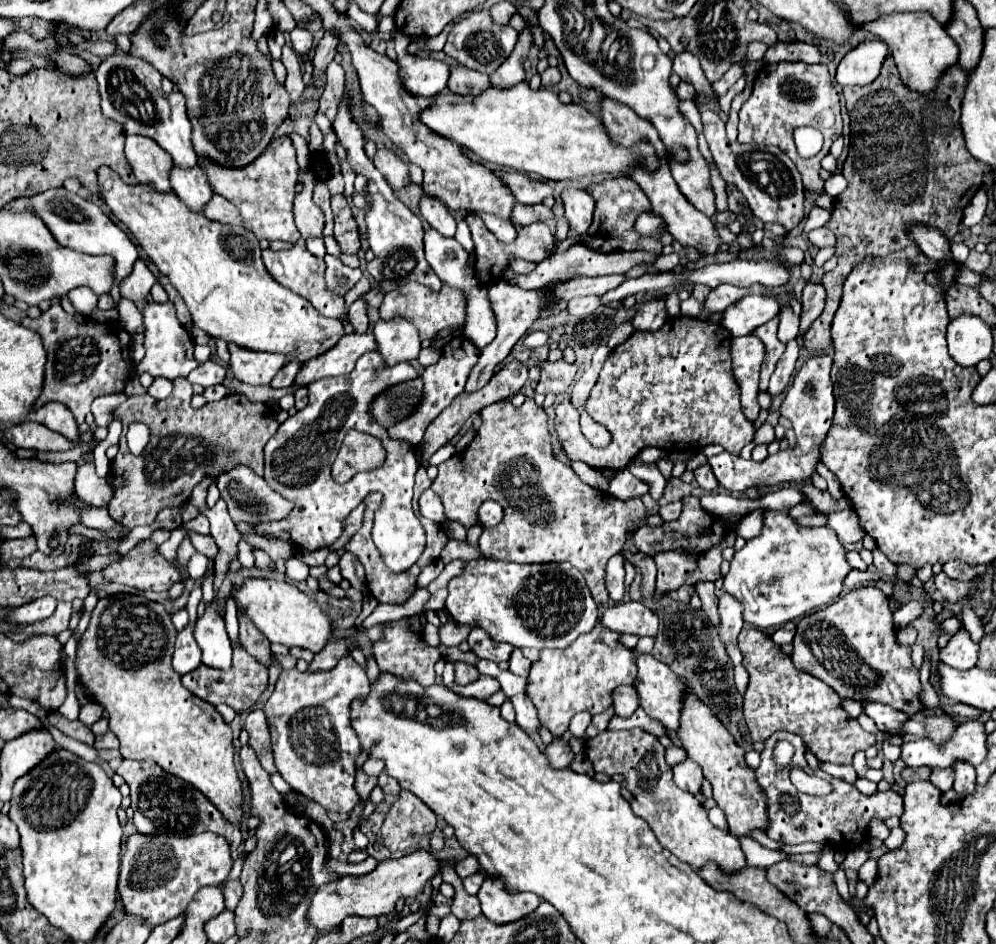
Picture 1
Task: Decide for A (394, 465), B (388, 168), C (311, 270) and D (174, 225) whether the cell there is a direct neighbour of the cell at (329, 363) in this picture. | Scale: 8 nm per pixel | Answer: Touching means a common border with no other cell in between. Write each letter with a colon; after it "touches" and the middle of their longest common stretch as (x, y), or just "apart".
A: touches (346, 373)
B: apart
C: apart
D: touches (324, 351)

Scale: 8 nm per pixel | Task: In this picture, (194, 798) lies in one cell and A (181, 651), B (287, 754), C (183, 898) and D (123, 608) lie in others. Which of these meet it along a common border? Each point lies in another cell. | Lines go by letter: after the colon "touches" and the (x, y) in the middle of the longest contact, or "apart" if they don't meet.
A: apart
B: apart
C: touches (186, 835)
D: touches (189, 783)

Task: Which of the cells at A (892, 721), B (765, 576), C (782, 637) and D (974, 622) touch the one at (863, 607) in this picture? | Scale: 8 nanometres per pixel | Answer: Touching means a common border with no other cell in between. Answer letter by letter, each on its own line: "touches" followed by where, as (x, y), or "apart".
A: touches (888, 705)
B: touches (832, 601)
C: touches (794, 633)
D: apart

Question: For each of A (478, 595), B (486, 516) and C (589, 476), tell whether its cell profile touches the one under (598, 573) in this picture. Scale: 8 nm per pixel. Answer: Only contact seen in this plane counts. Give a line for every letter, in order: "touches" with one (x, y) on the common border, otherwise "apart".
A: touches (550, 561)
B: touches (499, 505)
C: touches (584, 481)

